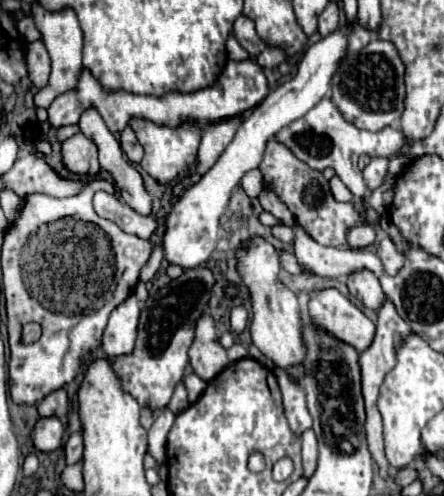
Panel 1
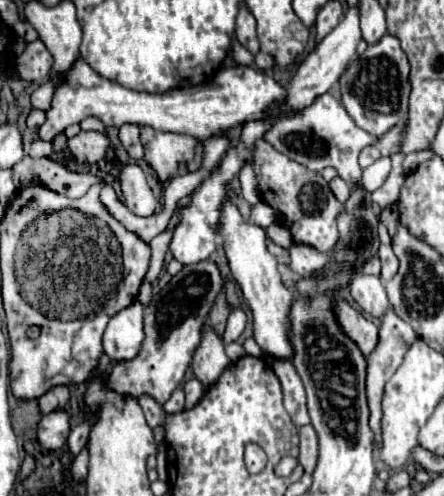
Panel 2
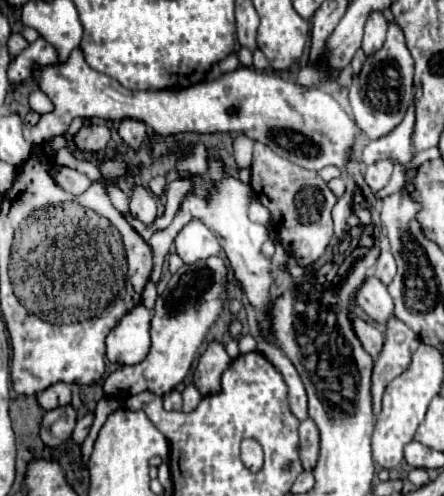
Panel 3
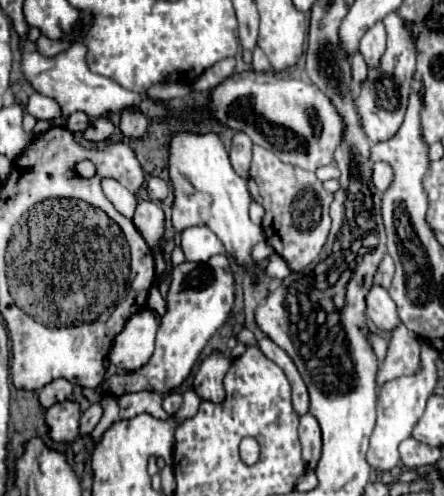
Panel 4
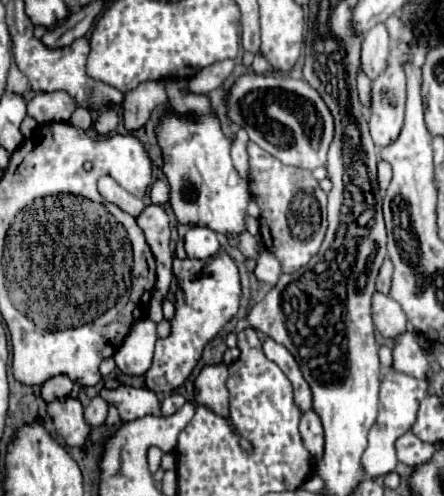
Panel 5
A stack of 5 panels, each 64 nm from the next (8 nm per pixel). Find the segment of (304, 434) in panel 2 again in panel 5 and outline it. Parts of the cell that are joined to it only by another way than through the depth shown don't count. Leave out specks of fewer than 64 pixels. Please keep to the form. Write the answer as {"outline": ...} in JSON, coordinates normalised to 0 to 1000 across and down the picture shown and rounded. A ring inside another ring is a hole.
{"outline":[[[694,827],[680,839],[676,879],[689,895],[689,907],[698,911],[698,923],[707,931],[716,931],[725,923],[725,911],[730,911],[730,871],[725,871],[725,855],[721,855],[721,843],[712,839],[712,831]]]}

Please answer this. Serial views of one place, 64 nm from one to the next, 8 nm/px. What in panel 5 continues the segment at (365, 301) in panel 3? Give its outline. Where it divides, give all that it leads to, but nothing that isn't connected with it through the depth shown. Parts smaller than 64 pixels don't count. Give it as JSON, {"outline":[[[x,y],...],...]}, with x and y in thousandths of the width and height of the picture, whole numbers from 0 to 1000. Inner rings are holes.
{"outline":[[[842,589],[838,597],[838,645],[865,681],[892,681],[914,665],[914,637],[874,593]]]}

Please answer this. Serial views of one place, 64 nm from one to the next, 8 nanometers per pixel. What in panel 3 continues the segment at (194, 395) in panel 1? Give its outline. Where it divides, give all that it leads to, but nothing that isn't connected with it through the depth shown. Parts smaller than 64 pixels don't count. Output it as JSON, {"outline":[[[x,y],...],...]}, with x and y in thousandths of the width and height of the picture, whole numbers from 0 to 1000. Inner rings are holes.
{"outline":[[[437,774],[419,778],[419,810],[414,810],[414,831],[432,831],[441,823],[441,815],[455,806],[455,794],[446,790],[446,782]]]}

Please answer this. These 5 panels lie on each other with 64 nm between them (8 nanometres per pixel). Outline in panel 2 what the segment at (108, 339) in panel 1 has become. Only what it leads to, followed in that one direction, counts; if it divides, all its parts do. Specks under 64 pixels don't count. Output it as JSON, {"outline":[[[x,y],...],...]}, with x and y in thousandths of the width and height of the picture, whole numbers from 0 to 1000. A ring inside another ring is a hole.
{"outline":[[[302,605],[288,621],[257,633],[234,669],[234,710],[252,726],[293,726],[315,706],[315,685],[324,685],[324,617]]]}

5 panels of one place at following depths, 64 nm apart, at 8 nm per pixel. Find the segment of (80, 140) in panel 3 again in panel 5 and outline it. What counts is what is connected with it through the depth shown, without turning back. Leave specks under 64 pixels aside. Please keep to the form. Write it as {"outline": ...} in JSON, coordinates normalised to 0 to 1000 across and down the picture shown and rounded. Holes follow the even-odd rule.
{"outline":[[[243,218],[243,222],[234,222],[234,226],[221,234],[221,242],[216,242],[216,250],[212,250],[212,262],[216,262],[225,274],[239,274],[239,270],[257,266],[261,254],[266,254],[266,234],[261,234],[261,226],[257,226],[252,218]]]}

